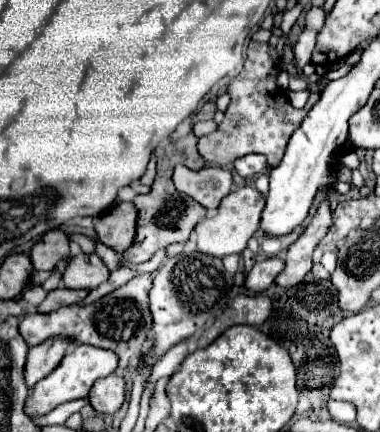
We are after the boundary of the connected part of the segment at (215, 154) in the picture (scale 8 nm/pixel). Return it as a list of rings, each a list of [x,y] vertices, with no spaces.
[[[250,41],[248,59],[244,63],[244,69],[228,87],[228,93],[230,93],[232,101],[226,109],[224,121],[220,123],[220,129],[216,129],[210,135],[200,137],[198,153],[206,159],[208,165],[232,167],[232,161],[236,161],[238,157],[244,157],[248,153],[266,155],[270,167],[276,167],[282,161],[288,139],[292,137],[296,127],[302,123],[302,119],[306,117],[310,107],[318,101],[320,93],[312,91],[306,107],[304,109],[294,109],[288,103],[286,93],[276,85],[278,71],[280,69],[278,69],[276,61],[264,49],[264,43]]]

